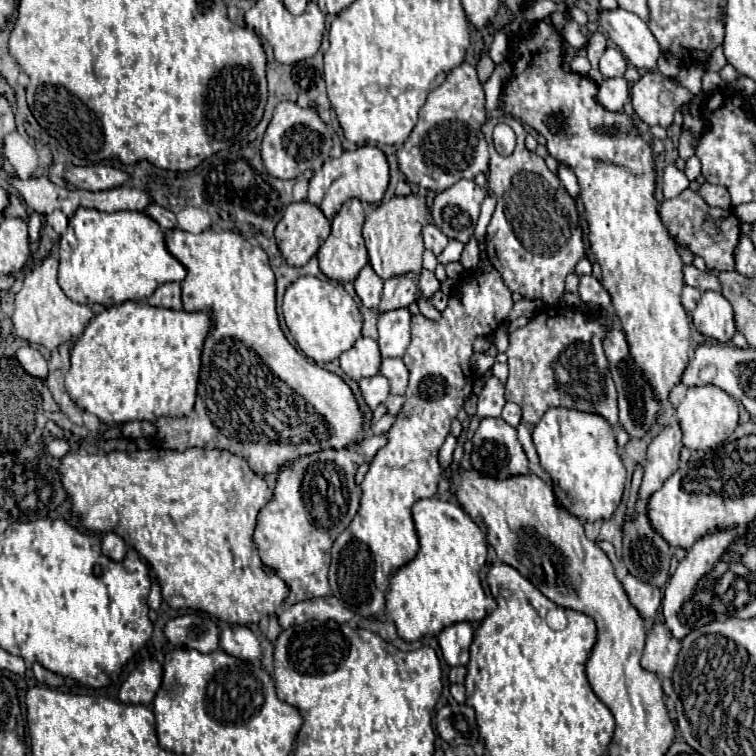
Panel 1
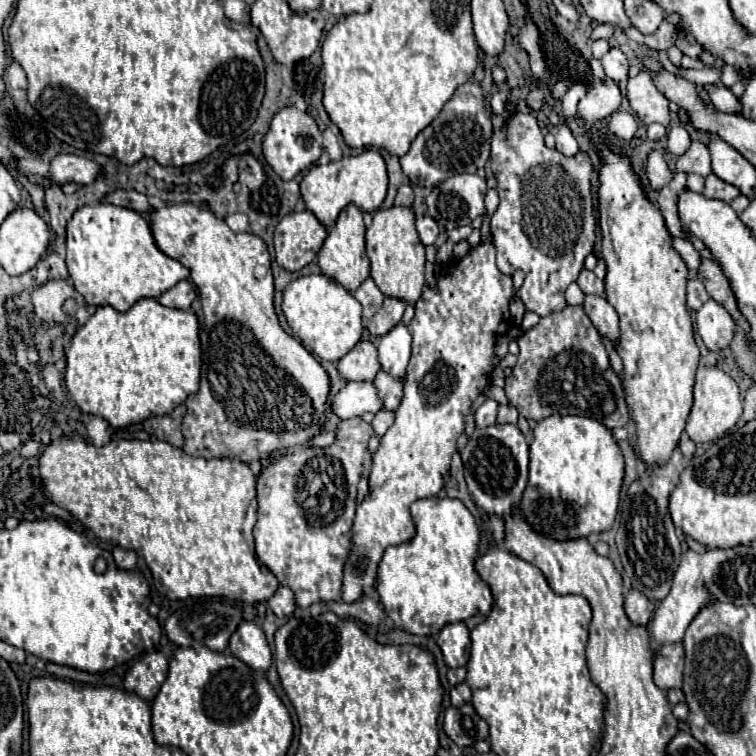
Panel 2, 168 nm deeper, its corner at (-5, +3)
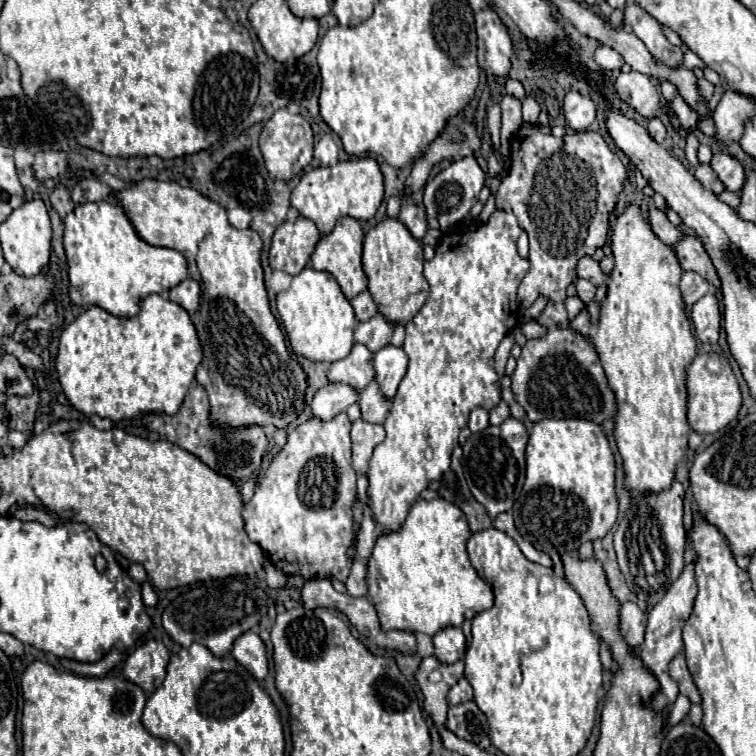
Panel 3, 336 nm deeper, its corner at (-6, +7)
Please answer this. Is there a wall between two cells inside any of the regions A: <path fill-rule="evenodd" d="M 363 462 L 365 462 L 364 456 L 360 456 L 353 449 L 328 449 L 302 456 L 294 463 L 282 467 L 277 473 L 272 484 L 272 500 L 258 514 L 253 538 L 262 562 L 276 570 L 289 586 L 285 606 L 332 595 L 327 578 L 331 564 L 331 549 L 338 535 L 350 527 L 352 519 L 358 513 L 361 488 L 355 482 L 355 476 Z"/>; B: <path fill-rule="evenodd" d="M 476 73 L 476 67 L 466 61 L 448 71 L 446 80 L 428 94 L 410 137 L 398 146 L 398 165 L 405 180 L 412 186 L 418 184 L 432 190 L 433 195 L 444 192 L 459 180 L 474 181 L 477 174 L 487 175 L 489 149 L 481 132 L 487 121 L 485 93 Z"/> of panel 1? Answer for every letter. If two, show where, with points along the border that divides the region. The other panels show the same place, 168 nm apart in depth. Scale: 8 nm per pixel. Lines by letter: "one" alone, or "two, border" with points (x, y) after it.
A: one
B: one

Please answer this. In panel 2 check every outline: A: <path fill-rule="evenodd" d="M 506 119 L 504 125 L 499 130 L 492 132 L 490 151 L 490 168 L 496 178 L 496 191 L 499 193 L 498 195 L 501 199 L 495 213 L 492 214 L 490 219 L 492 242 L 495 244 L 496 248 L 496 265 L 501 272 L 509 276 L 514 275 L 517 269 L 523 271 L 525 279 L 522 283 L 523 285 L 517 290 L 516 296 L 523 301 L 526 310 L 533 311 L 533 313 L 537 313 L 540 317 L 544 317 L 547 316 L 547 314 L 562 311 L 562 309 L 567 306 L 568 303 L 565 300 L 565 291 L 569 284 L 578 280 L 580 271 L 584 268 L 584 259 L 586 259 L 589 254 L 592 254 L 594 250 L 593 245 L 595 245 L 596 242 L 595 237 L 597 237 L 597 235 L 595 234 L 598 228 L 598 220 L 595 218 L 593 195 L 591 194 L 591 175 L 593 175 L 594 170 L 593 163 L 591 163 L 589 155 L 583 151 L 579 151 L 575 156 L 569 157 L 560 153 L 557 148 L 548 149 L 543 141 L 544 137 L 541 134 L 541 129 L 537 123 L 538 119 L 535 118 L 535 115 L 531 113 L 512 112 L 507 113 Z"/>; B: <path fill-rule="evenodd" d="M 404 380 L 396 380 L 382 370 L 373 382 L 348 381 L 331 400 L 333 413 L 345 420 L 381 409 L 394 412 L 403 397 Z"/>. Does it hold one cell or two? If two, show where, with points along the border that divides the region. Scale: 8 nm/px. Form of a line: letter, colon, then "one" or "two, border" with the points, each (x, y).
A: one
B: two, border (373, 382), (375, 394), (378, 397), (381, 408)

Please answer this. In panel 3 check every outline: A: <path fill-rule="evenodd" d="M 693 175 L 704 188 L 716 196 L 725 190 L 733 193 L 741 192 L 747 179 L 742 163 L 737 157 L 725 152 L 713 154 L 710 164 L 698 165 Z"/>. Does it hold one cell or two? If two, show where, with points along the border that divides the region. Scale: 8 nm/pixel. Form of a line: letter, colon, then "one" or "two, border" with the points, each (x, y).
A: two, border (710, 164), (713, 172), (725, 189)

